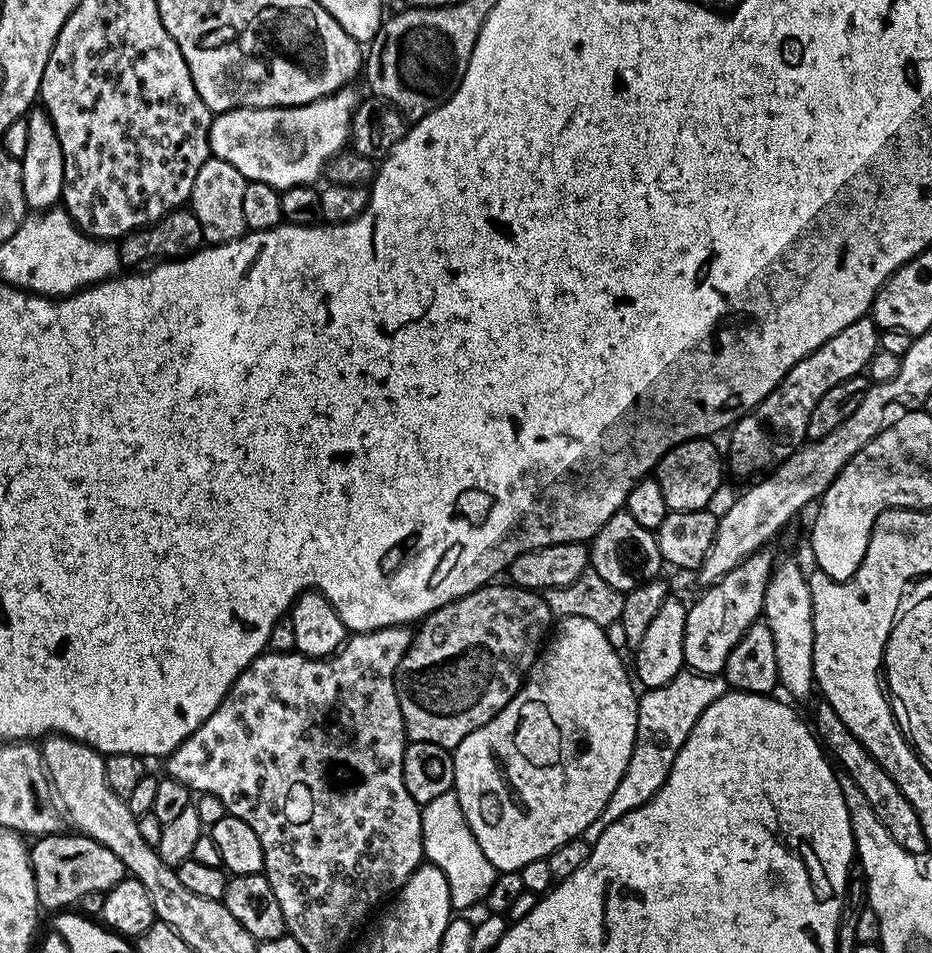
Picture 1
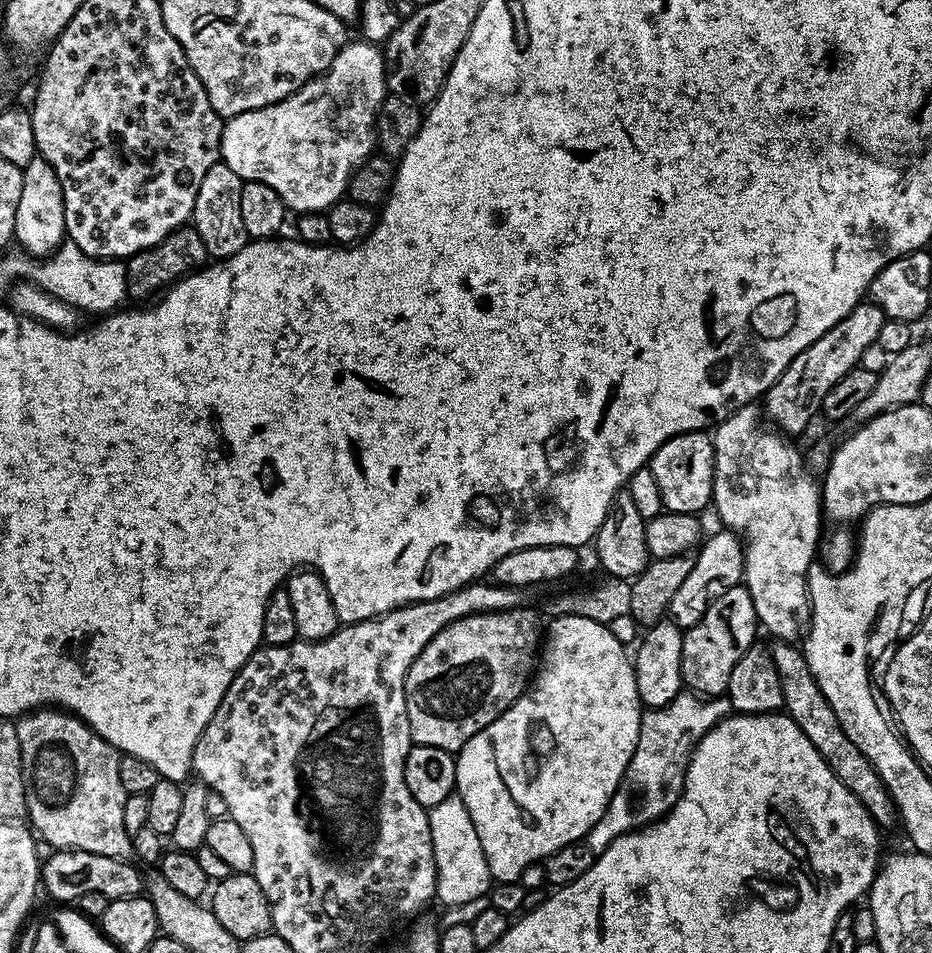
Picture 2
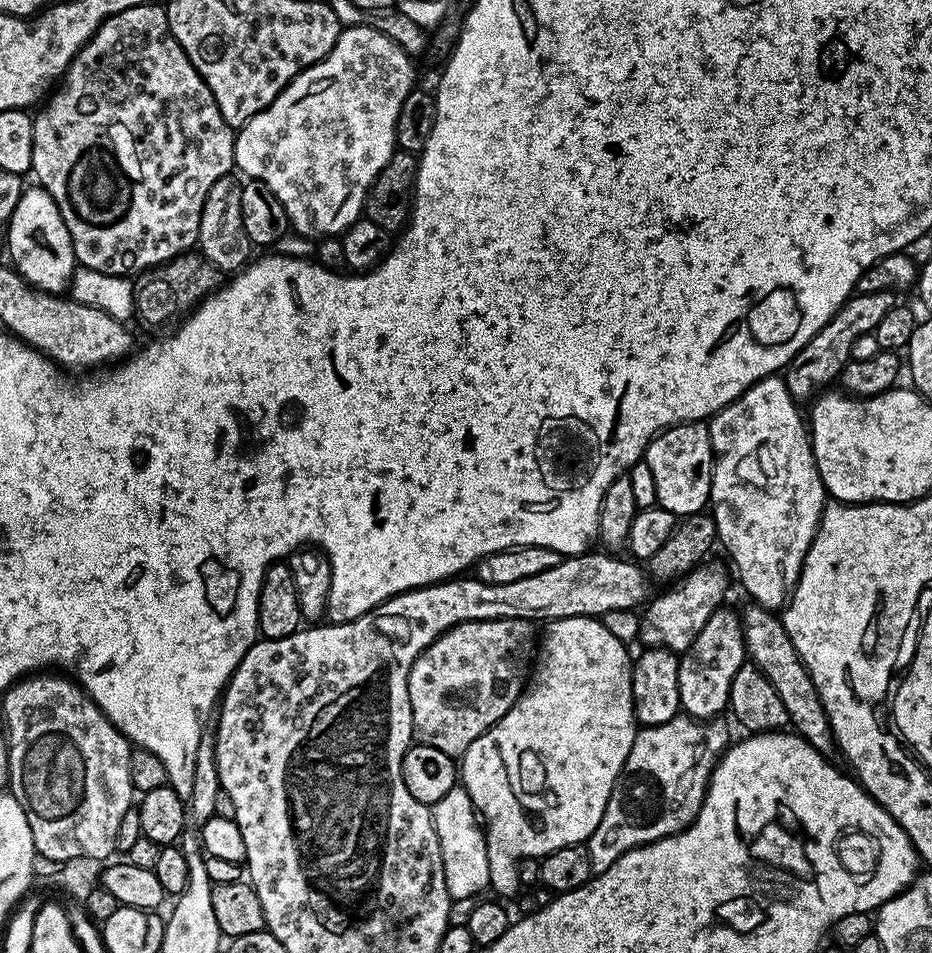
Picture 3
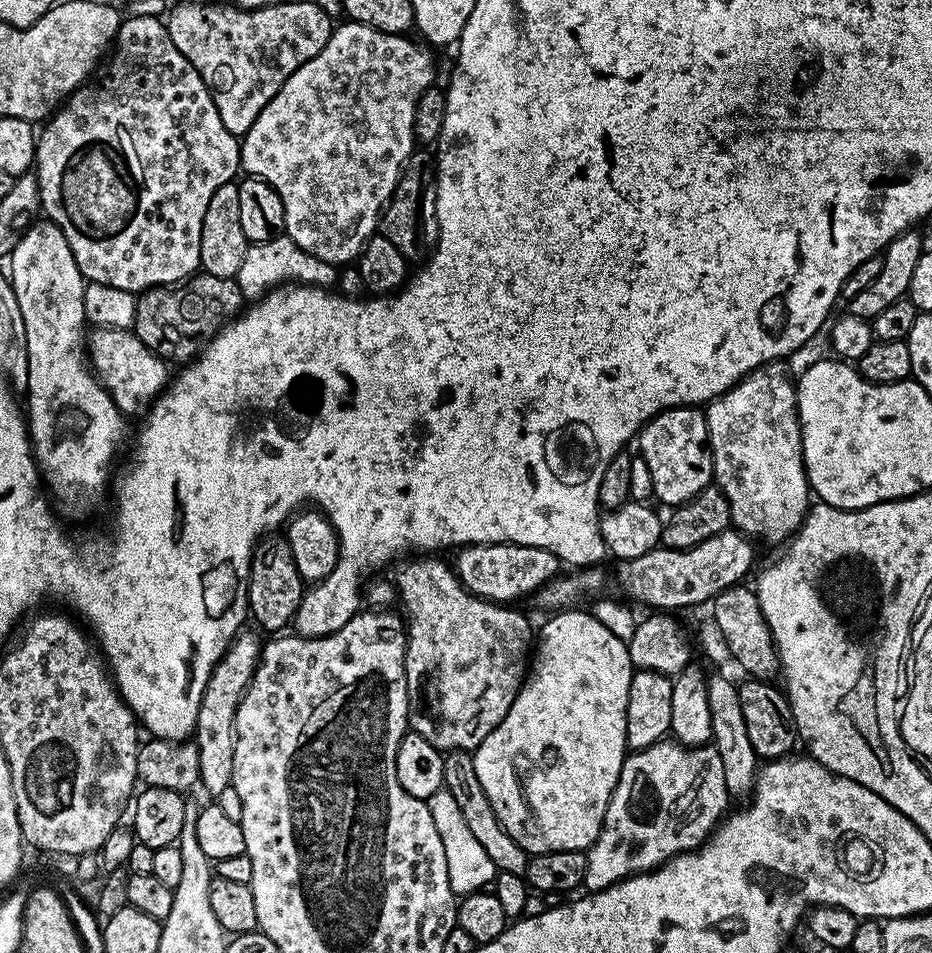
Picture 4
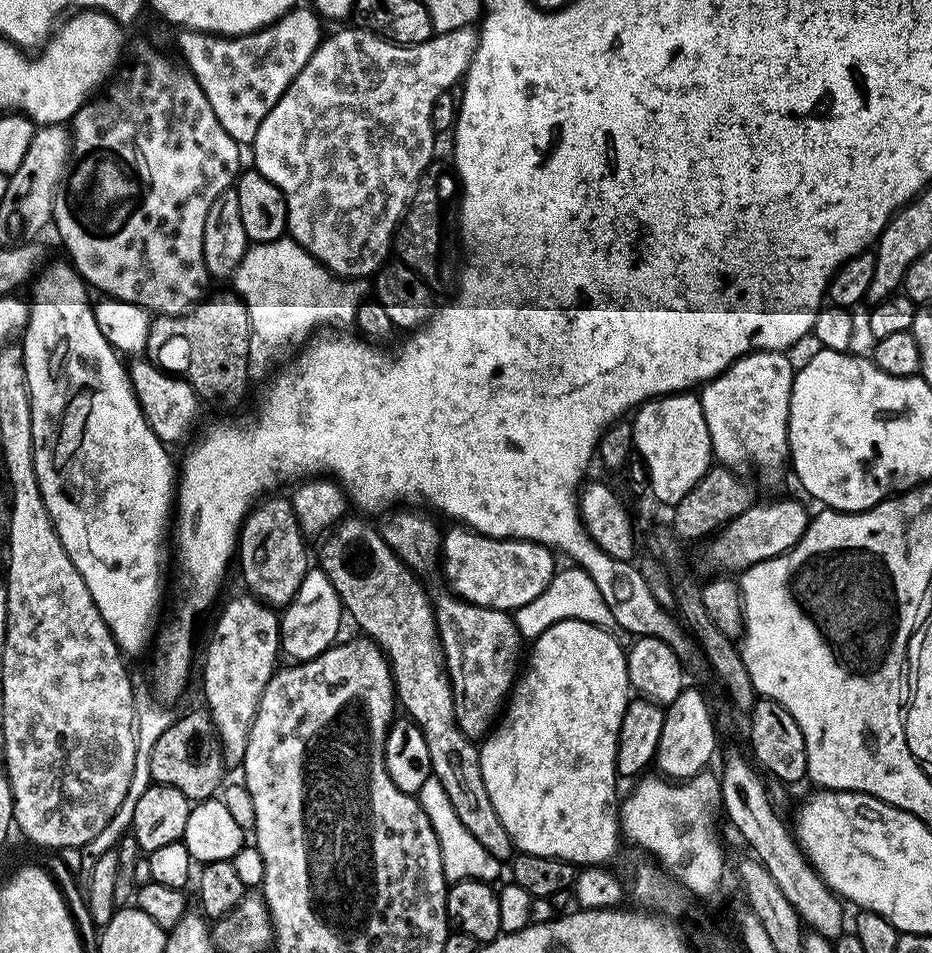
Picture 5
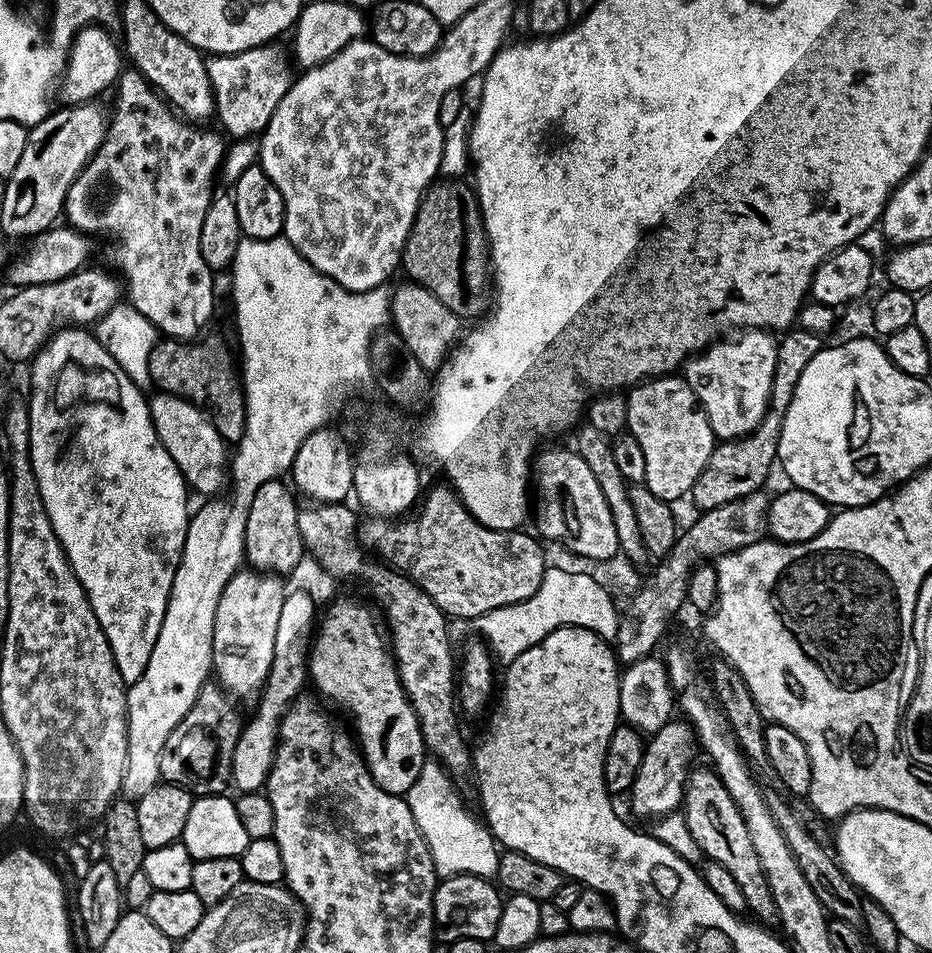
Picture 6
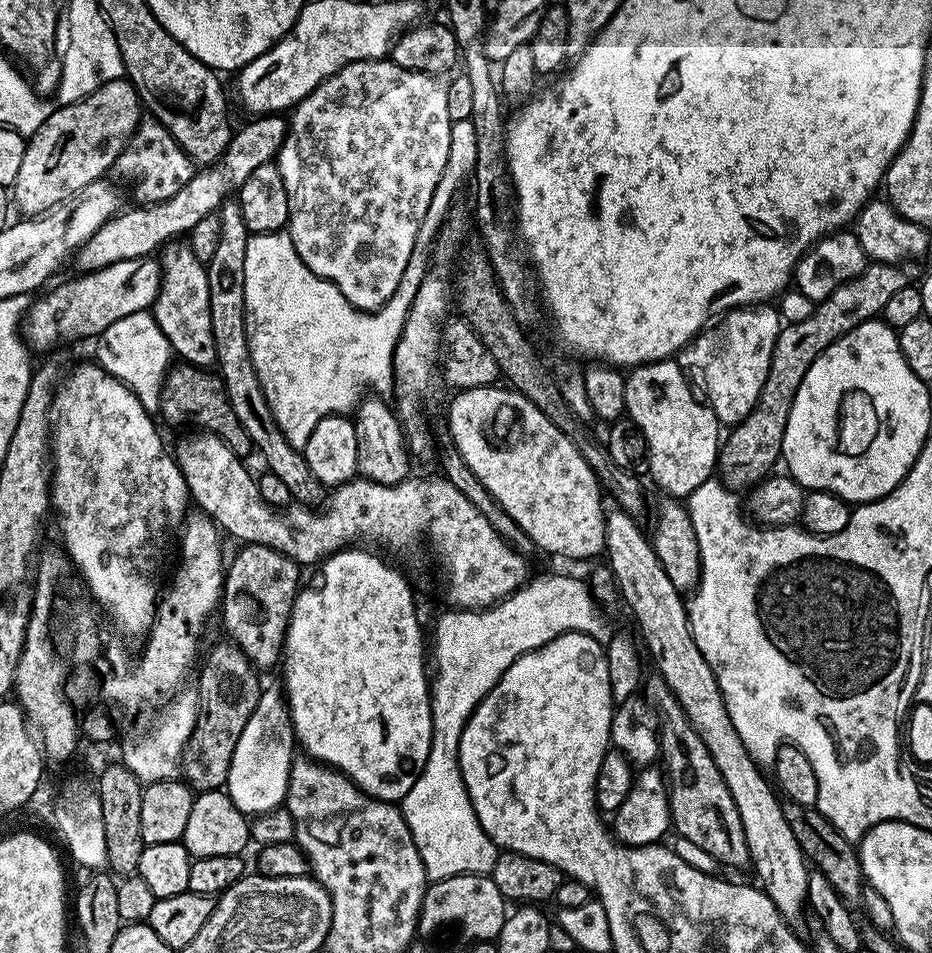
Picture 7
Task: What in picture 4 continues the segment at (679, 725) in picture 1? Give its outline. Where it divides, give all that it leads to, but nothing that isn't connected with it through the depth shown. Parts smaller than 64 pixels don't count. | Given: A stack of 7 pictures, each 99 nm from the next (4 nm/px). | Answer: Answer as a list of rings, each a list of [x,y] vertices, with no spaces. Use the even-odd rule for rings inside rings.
[[[665,738],[645,748],[629,751],[625,755],[598,838],[587,849],[588,861],[583,887],[588,892],[597,892],[627,876],[659,868],[679,852],[699,848],[729,811],[728,803],[730,797],[726,790],[726,774],[722,770],[722,758],[718,758],[715,744],[709,742],[690,748],[675,738]]]

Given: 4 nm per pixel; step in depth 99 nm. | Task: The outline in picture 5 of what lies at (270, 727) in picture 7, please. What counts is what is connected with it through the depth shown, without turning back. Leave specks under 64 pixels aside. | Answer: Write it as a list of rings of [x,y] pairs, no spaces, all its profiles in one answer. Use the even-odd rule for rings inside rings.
[[[310,570],[294,598],[287,608],[279,613],[280,650],[292,662],[303,662],[318,658],[326,649],[337,643],[340,632],[340,616],[345,615],[345,608],[339,594],[331,585],[330,578],[321,570]]]

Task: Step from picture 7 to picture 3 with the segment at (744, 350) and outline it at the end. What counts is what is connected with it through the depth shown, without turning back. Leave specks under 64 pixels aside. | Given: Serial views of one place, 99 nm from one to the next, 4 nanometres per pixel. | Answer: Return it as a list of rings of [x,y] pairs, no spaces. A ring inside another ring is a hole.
[[[773,374],[763,376],[757,380],[740,395],[732,404],[717,412],[710,420],[710,431],[712,434],[712,454],[714,463],[712,466],[712,498],[710,501],[710,515],[716,523],[716,538],[719,547],[724,547],[728,551],[728,556],[732,559],[732,564],[736,567],[736,576],[740,579],[740,584],[746,591],[752,595],[751,599],[764,608],[773,610],[783,609],[788,603],[788,598],[800,581],[800,571],[804,565],[806,554],[812,545],[812,539],[816,537],[816,531],[820,525],[820,515],[824,512],[826,503],[826,493],[824,483],[816,469],[816,460],[812,457],[812,441],[810,439],[809,429],[806,427],[806,420],[800,417],[797,403],[793,400],[785,381],[779,375]]]

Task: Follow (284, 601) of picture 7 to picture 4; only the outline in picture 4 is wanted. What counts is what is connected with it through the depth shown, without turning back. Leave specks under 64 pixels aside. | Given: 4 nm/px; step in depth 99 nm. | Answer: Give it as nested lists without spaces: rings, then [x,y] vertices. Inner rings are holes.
[[[241,631],[226,650],[226,654],[213,666],[210,682],[206,682],[206,690],[202,694],[202,706],[198,706],[194,743],[198,750],[200,784],[212,798],[216,798],[222,794],[222,790],[232,786],[232,759],[236,737],[234,714],[238,710],[238,702],[244,697],[248,683],[252,681],[252,672],[256,669],[256,662],[260,659],[262,640],[248,631]]]

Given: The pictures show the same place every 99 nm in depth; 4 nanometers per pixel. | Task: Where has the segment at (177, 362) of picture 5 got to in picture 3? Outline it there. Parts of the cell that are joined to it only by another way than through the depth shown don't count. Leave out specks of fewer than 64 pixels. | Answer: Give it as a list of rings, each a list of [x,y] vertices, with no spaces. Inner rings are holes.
[[[196,250],[183,252],[157,268],[145,268],[132,280],[132,293],[136,303],[135,319],[149,324],[152,328],[160,328],[163,324],[171,325],[179,321],[197,302],[216,291],[222,283],[221,269],[211,260]]]

